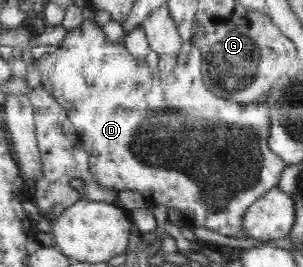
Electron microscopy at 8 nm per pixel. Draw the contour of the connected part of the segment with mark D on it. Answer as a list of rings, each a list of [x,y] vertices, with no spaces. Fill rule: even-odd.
[[[85,20],[80,26],[67,31],[64,35],[62,45],[54,53],[42,55],[35,60],[39,68],[40,84],[48,89],[54,96],[54,99],[66,110],[69,121],[75,126],[76,132],[83,143],[83,147],[88,151],[90,173],[92,178],[101,186],[116,191],[137,190],[143,194],[151,204],[163,204],[167,208],[178,208],[182,212],[185,221],[204,226],[212,232],[218,232],[222,236],[232,236],[232,238],[248,238],[248,233],[242,227],[242,218],[246,210],[250,208],[259,198],[262,198],[271,188],[279,184],[280,177],[285,162],[277,154],[274,154],[268,146],[270,121],[268,118],[268,107],[266,100],[262,97],[257,102],[246,105],[226,101],[220,94],[214,94],[214,91],[208,90],[203,83],[201,75],[201,54],[198,48],[192,45],[189,51],[182,50],[178,56],[177,64],[171,73],[165,77],[158,78],[149,73],[146,60],[134,58],[127,50],[124,42],[112,44],[107,41],[104,31],[92,20]]]

